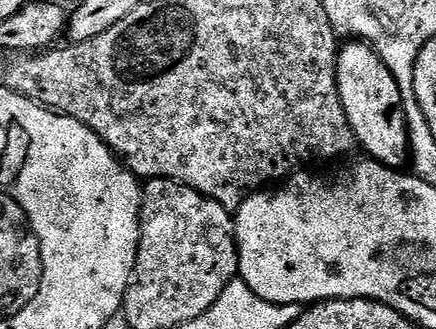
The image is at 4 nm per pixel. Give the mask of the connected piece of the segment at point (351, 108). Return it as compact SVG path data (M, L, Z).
M351 39L346 42L347 45L338 50L337 59L337 87L341 95L341 103L345 107L345 115L355 132L355 139L360 150L364 149L366 156L373 161L380 161L382 165L388 165L390 169L399 171L408 164L409 135L407 134L407 116L403 110L403 96L397 87L397 79L385 67L381 55L372 49L366 41L362 39Z

